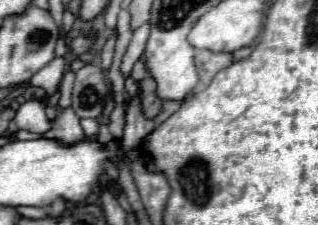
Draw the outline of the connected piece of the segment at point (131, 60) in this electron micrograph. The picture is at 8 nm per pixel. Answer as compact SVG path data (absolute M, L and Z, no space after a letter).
M141 25L139 29L133 31L133 39L123 55L123 61L121 61L121 73L123 77L129 77L129 73L133 71L133 65L137 63L137 59L141 59L143 51L145 51L145 45L147 45L147 37L149 37L149 25Z

